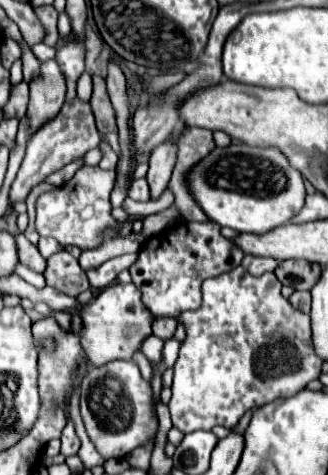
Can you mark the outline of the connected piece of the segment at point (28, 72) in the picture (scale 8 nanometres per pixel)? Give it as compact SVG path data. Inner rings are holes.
M21 39L17 41L19 47L21 47L21 63L23 63L23 81L29 83L37 73L39 73L39 61L35 59L35 55L31 53L31 47Z

